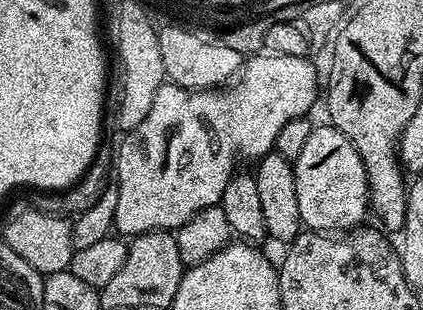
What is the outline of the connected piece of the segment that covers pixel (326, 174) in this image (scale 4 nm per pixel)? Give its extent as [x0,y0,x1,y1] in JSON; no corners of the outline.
[293,126,370,233]

